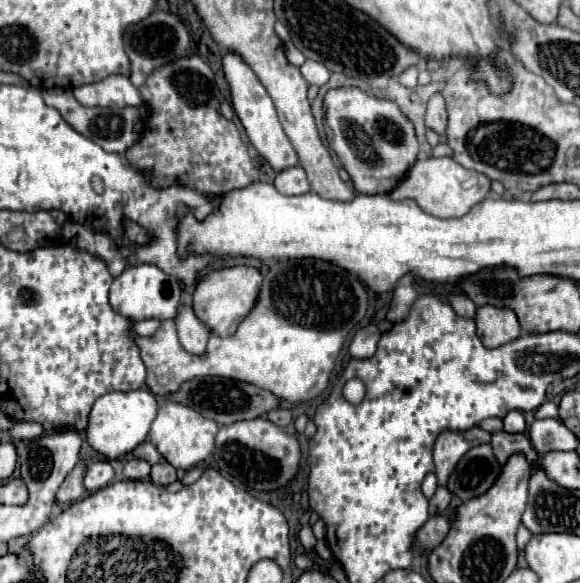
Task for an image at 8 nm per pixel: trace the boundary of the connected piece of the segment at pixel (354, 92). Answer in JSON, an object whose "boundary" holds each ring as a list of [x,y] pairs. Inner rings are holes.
{"boundary":[[[359,87],[329,89],[325,99],[325,135],[359,193],[391,191],[417,161],[419,143],[413,123],[389,99],[377,99]]]}

